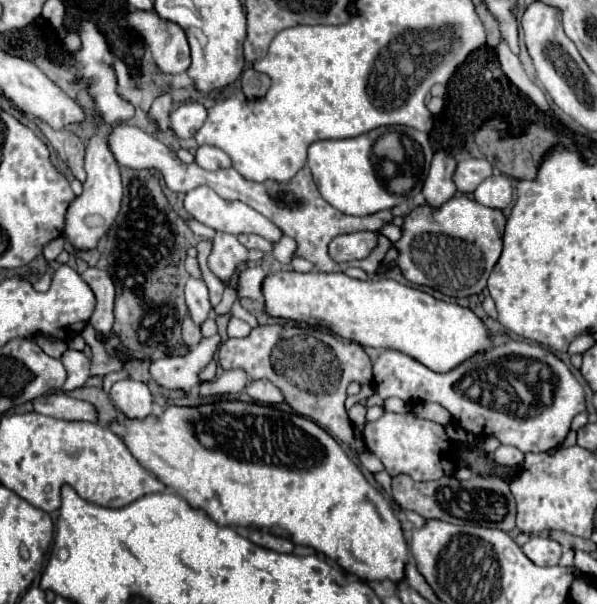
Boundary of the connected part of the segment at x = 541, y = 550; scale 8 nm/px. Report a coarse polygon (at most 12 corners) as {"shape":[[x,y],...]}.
{"shape":[[531,537],[521,549],[535,565],[557,565],[561,545]]}

